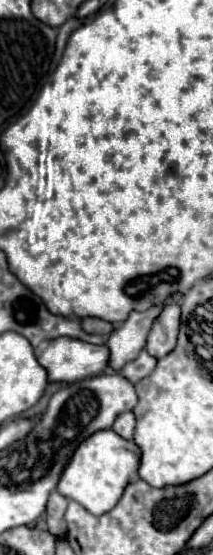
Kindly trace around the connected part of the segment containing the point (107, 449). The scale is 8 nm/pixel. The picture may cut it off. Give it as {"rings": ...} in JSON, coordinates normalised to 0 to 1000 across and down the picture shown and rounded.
{"rings":[[[531,773],[455,777],[437,787],[399,791],[362,805],[333,834],[286,856],[268,885],[315,899],[380,906],[437,928],[512,924],[577,895],[587,874],[643,863],[653,831],[662,831],[662,809],[624,795],[577,791]]]}

